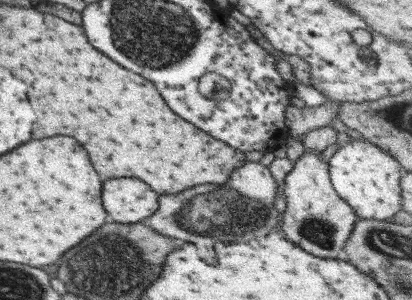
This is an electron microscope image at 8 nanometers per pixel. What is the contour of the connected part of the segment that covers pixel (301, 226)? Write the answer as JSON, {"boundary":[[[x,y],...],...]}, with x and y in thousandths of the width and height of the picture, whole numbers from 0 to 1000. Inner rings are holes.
{"boundary":[[[735,507],[711,537],[709,563],[689,590],[687,647],[692,650],[694,690],[682,710],[680,777],[728,830],[738,830],[752,850],[786,857],[786,863],[825,863],[825,837],[840,793],[850,783],[869,723],[850,690],[813,637],[801,610],[796,583],[796,540],[777,530],[774,507]]]}

